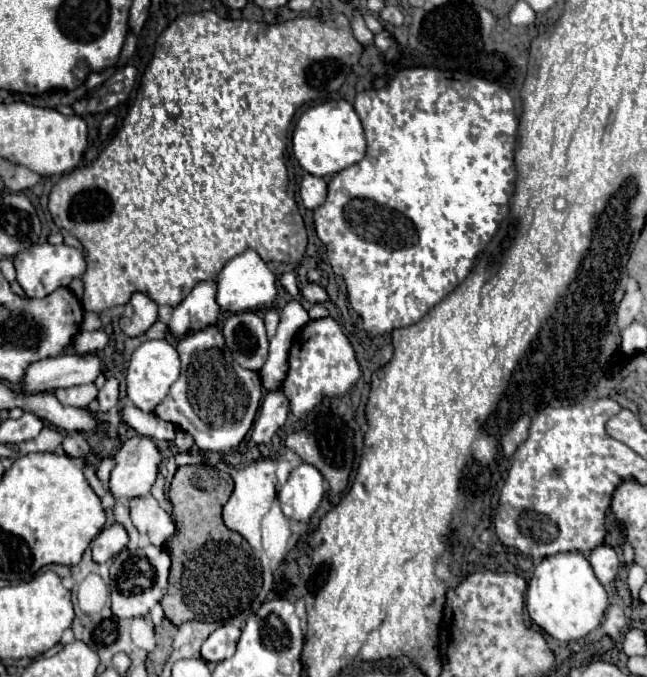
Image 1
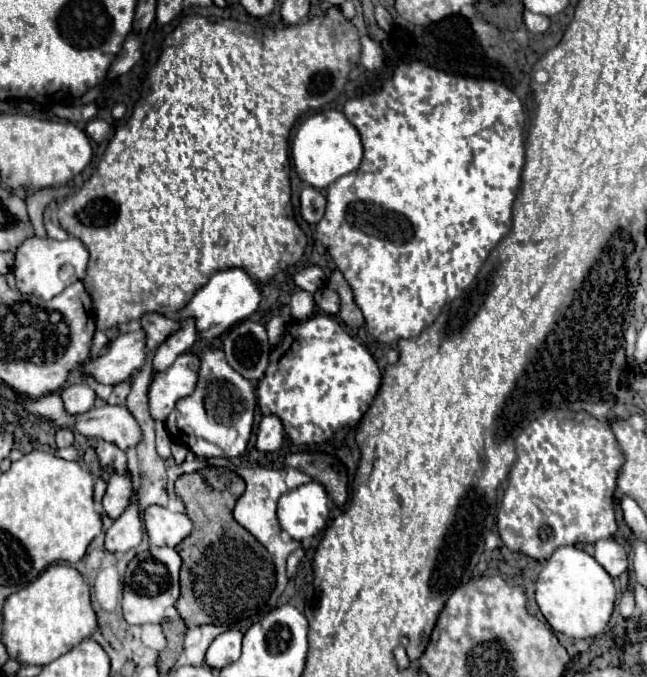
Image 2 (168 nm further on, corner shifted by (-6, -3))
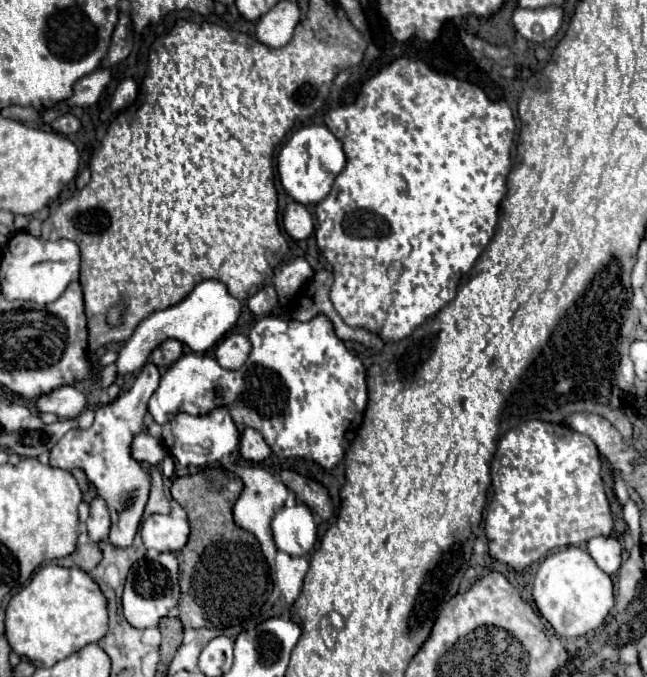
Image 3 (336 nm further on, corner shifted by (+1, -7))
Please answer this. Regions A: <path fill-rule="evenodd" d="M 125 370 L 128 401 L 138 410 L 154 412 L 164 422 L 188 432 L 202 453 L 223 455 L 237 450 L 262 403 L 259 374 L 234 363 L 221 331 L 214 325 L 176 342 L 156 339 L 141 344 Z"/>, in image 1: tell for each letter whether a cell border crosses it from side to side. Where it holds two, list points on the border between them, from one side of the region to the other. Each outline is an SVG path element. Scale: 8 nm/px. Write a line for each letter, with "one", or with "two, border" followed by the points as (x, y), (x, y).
A: two, border (175, 342), (174, 348), (180, 360), (179, 376), (154, 411)

